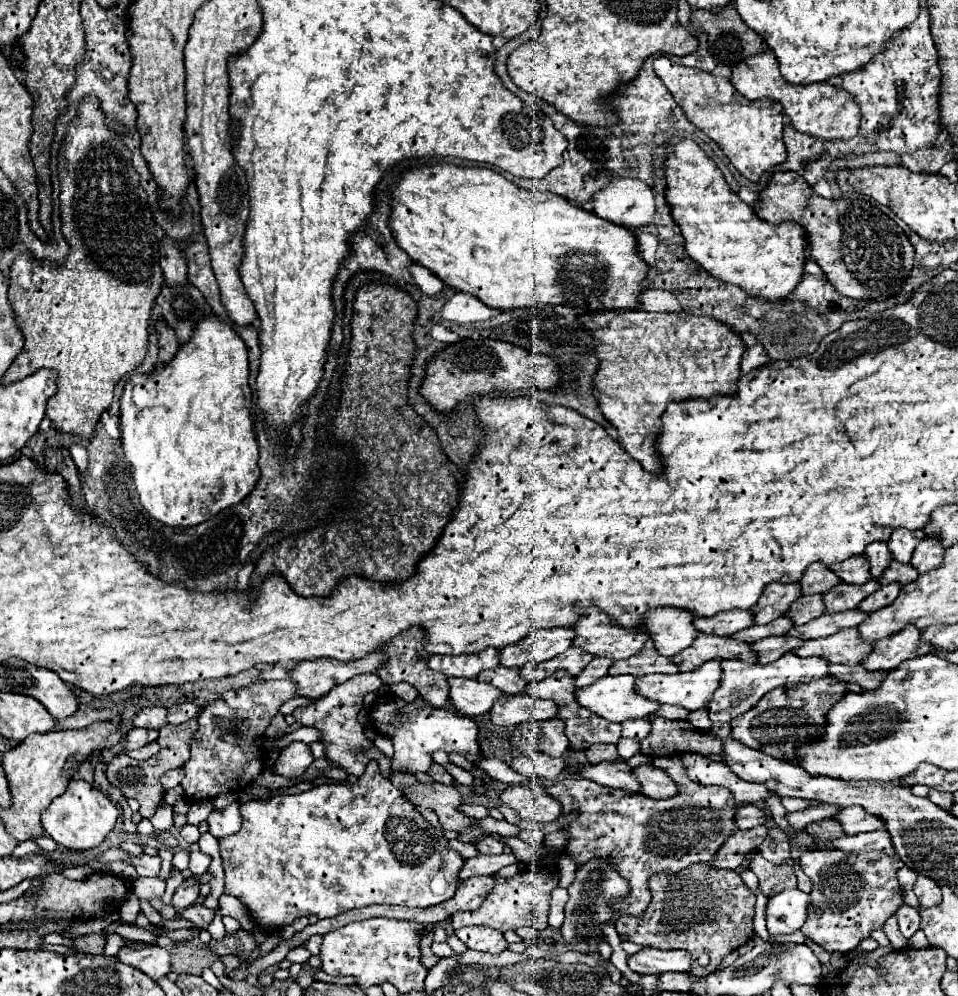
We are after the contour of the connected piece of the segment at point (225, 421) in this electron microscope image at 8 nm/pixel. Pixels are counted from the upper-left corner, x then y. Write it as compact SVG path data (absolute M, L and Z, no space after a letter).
M208 316L206 320L202 320L202 324L198 324L198 328L194 328L194 336L192 336L190 344L180 346L178 356L174 356L174 360L170 364L166 364L162 370L156 370L148 376L138 374L126 382L124 394L120 398L122 448L124 448L124 456L126 456L128 464L132 466L132 478L134 478L140 502L152 518L156 518L158 522L162 522L164 526L170 526L170 528L190 528L194 524L202 524L204 520L214 518L224 508L230 508L230 506L242 502L254 490L254 484L260 478L260 468L258 468L258 442L256 442L256 434L254 434L250 402L252 402L252 398L250 398L250 388L248 388L248 348L242 342L242 338L228 324L224 324L218 316Z

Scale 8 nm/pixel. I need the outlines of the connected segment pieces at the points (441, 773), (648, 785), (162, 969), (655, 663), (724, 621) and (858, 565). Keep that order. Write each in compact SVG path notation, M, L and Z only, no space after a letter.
M434 764L434 768L430 768L428 774L430 774L436 782L440 782L440 784L448 784L448 786L454 784L454 778L452 778L440 764Z
M646 764L634 768L634 772L638 772L638 780L642 780L642 794L654 798L672 798L678 794L678 784L666 774L666 770Z
M160 946L142 948L142 950L122 948L118 952L118 958L122 958L124 964L130 964L130 966L142 970L152 980L160 980L170 972L170 952Z
M646 640L638 656L632 656L630 660L618 660L610 666L610 674L632 674L638 678L652 672L666 672L666 674L678 672L678 664L674 664L664 656L658 656L652 640Z
M730 610L710 618L694 618L694 626L700 632L714 632L718 636L736 634L744 628L750 628L752 624L754 624L754 616L750 610Z
M864 554L860 556L850 556L848 560L830 566L844 582L850 584L864 584L870 578L870 562L866 560Z

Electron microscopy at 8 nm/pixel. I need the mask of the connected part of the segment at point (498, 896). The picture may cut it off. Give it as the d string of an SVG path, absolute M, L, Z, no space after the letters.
M522 872L514 878L500 878L490 896L480 904L474 912L458 912L452 916L454 928L464 926L490 926L500 932L516 930L520 926L528 926L534 930L544 930L548 926L548 904L550 904L550 890L558 886L558 878L540 878L536 872Z

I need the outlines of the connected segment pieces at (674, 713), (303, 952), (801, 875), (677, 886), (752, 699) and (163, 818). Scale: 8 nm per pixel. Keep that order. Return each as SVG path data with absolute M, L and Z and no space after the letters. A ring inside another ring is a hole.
M664 704L664 708L660 708L656 714L664 716L664 718L686 718L686 716L688 716L688 710L682 708L682 706L670 706L670 704Z
M298 947L292 949L286 956L286 959L291 963L305 964L309 957L311 956L310 952L304 947Z
M795 860L793 868L795 874L797 875L797 888L800 887L800 889L803 889L803 891L809 893L811 891L810 888L812 888L812 883L809 880L809 877L802 871L800 867L801 866L798 860ZM806 884L808 884L809 886L806 886Z
M694 864L694 866L688 866L680 872L676 872L676 874L670 874L670 872L652 874L648 882L650 882L652 900L650 900L648 908L644 910L644 914L640 914L640 916L620 914L614 920L616 930L618 930L622 940L636 942L640 946L652 946L652 948L682 948L682 950L688 950L694 958L690 974L708 976L710 972L714 972L718 968L722 956L730 954L732 950L736 950L738 946L742 946L744 942L748 942L754 936L752 918L754 918L756 896L754 896L754 892L750 892L746 888L746 884L742 882L738 872L734 872L734 870L714 870L708 864ZM700 954L710 956L708 966L700 966L696 962L696 958Z
M794 652L780 656L776 662L770 664L746 664L742 660L722 660L722 688L714 694L714 700L710 702L710 720L712 722L730 722L736 716L744 714L752 706L758 704L758 700L768 694L770 690L784 686L784 684L798 684L798 682L810 682L828 676L830 662L826 658L800 658Z
M162 804L162 806L156 810L156 814L150 818L150 822L152 822L156 834L160 834L160 832L170 832L172 826L174 826L174 822L172 822L172 808L170 808L168 804Z

